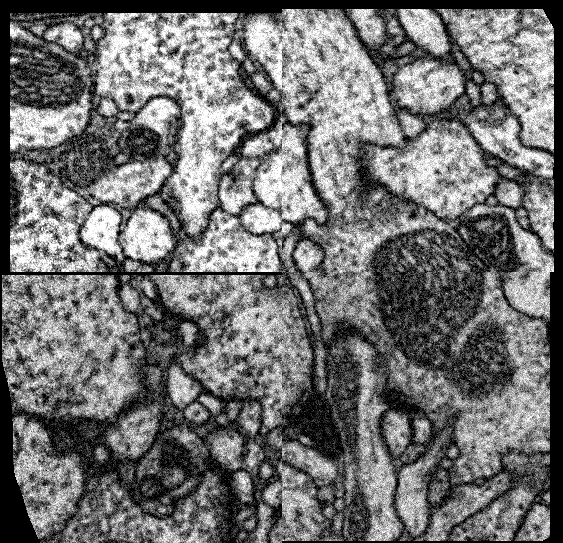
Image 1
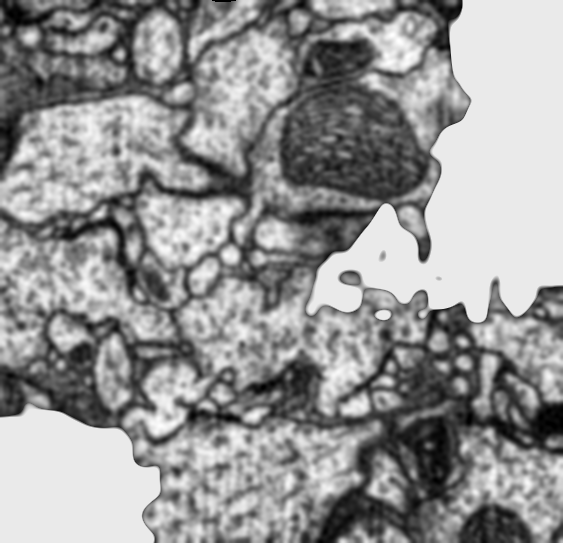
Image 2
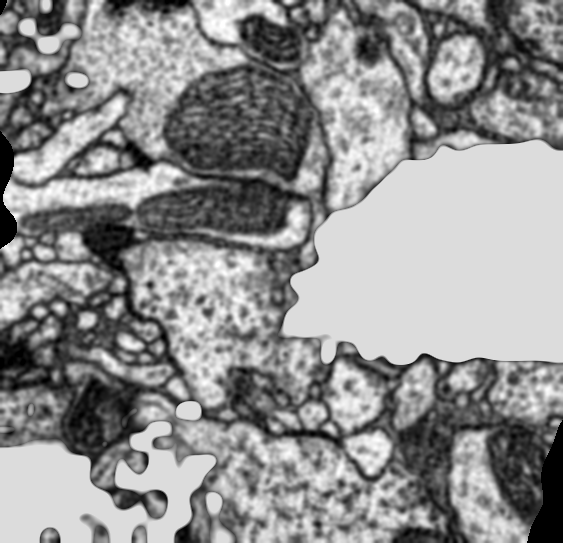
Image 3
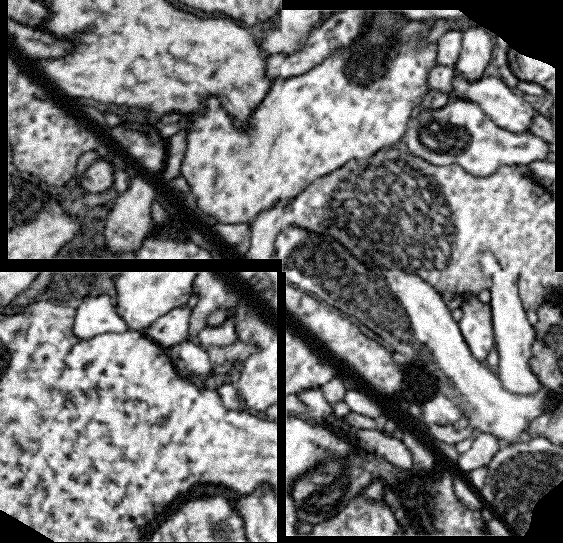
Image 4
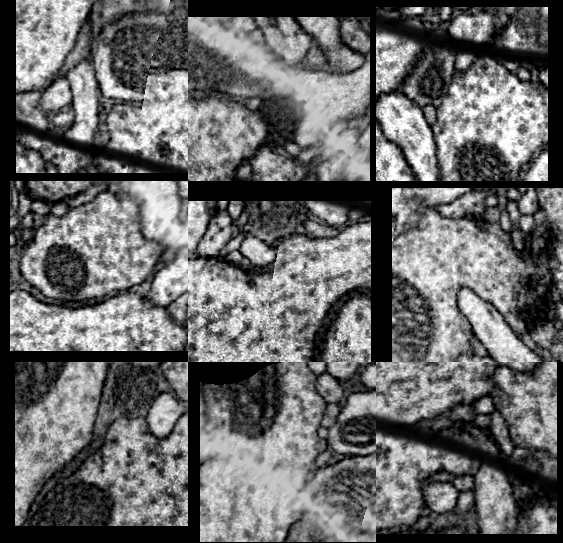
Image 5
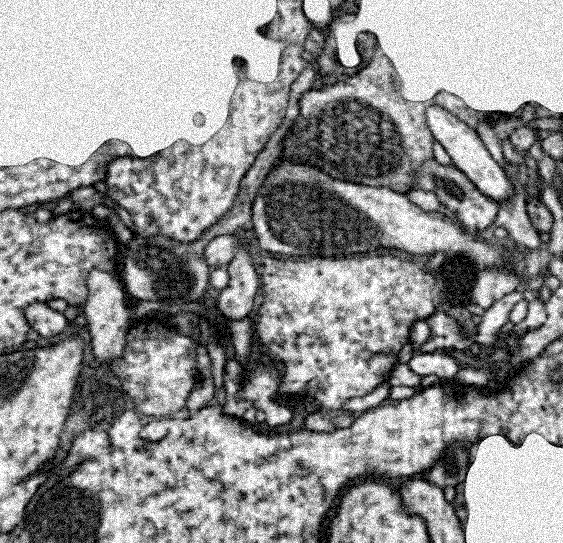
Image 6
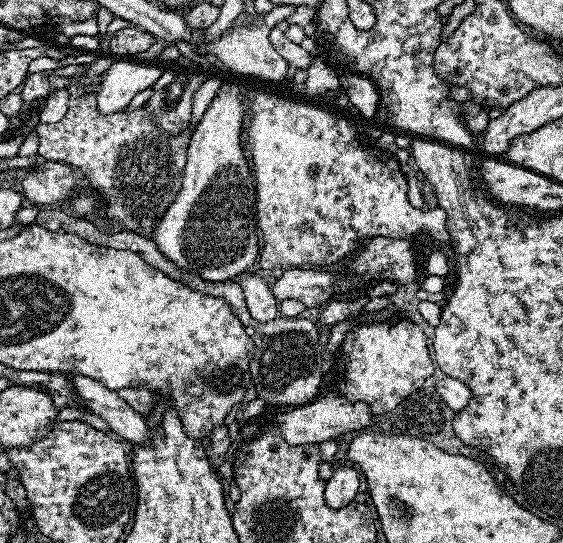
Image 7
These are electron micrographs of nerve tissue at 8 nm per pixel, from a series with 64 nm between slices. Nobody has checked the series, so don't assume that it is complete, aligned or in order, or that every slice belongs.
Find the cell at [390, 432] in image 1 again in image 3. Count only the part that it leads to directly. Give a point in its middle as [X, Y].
[102, 160]

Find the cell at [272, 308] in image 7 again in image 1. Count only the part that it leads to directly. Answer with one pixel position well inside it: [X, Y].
[257, 220]

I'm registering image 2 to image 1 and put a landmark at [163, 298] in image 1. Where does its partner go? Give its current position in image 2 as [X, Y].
[262, 384]

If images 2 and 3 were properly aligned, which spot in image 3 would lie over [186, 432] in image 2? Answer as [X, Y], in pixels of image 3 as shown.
[339, 460]

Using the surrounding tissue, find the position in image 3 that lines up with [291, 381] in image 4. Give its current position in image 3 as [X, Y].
[192, 373]

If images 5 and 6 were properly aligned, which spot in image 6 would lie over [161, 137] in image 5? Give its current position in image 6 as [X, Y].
[313, 324]

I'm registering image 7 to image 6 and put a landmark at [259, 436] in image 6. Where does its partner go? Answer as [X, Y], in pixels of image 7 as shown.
[456, 285]

